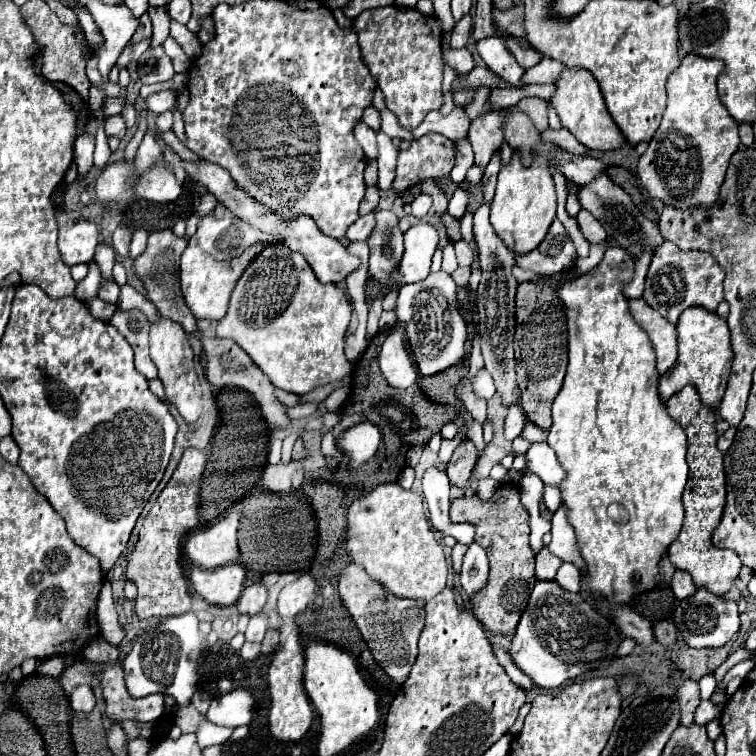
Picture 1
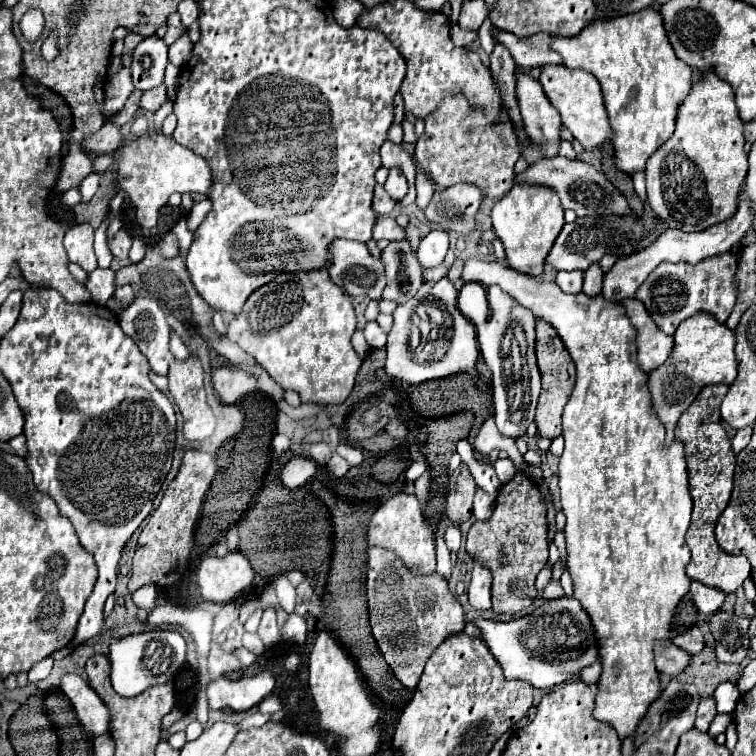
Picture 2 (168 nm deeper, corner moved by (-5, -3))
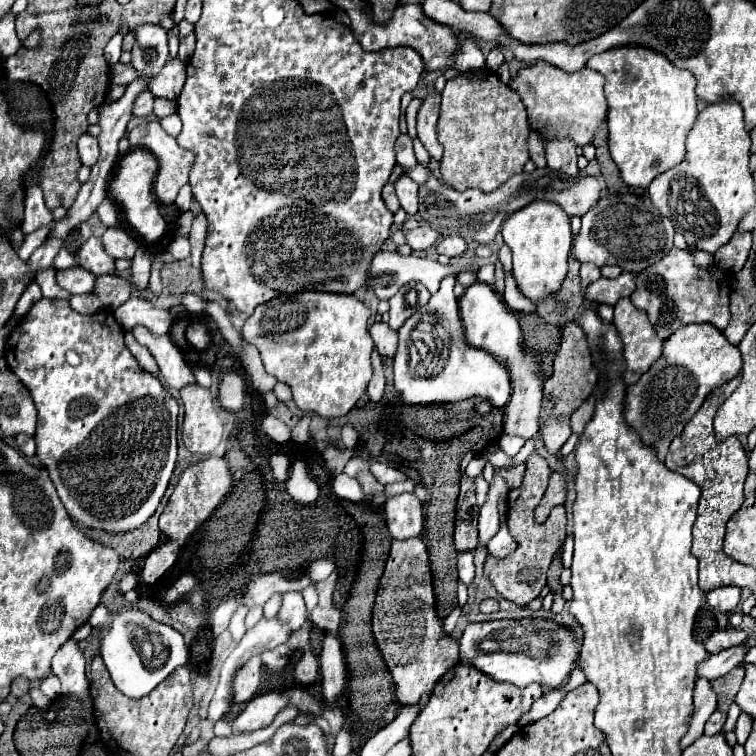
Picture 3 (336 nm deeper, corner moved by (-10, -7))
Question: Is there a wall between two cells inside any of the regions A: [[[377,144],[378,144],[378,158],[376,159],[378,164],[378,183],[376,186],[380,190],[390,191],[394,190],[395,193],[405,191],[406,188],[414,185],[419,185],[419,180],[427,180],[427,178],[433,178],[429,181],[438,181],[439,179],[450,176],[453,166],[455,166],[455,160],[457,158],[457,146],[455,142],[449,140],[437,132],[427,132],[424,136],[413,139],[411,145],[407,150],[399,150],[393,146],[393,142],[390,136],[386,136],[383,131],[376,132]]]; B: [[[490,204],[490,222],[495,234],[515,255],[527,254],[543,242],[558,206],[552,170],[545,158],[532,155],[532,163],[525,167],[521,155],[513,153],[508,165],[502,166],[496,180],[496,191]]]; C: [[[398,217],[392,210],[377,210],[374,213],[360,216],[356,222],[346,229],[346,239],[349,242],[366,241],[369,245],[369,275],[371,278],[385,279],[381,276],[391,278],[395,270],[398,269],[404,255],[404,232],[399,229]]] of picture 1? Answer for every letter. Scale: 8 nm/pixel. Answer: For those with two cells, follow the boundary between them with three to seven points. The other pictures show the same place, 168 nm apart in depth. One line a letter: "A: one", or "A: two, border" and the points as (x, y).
A: two, border (400, 150), (396, 157), (395, 178), (393, 180), (394, 189)
B: one
C: two, border (374, 213), (375, 224), (373, 231), (365, 240)

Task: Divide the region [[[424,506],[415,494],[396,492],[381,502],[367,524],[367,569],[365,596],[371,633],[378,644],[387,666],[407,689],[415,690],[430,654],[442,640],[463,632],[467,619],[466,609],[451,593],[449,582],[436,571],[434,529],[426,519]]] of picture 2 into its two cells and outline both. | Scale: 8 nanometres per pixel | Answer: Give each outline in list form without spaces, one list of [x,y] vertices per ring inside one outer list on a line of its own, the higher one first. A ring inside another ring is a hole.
[[[396,492],[381,502],[367,524],[366,541],[369,548],[380,547],[391,552],[399,562],[419,578],[434,574],[436,571],[434,529],[426,519],[424,506],[415,494]]]
[[[380,547],[367,549],[366,564],[365,596],[372,636],[393,675],[407,689],[415,690],[431,652],[449,635],[463,632],[467,621],[466,609],[451,593],[449,582],[440,573],[435,572],[425,578],[415,577],[395,555]]]

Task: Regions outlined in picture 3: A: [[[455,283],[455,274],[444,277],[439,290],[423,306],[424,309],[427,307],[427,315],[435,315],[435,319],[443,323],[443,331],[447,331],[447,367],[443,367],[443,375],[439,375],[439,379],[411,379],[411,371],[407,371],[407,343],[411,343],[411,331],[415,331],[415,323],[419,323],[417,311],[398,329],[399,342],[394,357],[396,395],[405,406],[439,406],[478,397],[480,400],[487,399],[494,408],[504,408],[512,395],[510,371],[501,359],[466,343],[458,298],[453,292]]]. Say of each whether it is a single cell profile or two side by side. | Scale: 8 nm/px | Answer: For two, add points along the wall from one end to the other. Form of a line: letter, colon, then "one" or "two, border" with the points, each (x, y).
A: one

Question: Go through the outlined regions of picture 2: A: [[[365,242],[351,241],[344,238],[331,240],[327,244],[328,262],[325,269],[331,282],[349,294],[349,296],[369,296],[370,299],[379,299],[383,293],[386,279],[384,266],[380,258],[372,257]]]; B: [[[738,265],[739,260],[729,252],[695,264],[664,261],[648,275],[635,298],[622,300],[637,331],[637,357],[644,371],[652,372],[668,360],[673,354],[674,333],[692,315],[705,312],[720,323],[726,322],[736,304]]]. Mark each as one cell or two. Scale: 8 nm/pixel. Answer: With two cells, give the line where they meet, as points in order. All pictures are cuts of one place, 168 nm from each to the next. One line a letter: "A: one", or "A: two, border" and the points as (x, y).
A: one
B: two, border (635, 298), (644, 305), (651, 318), (667, 334), (672, 336)

